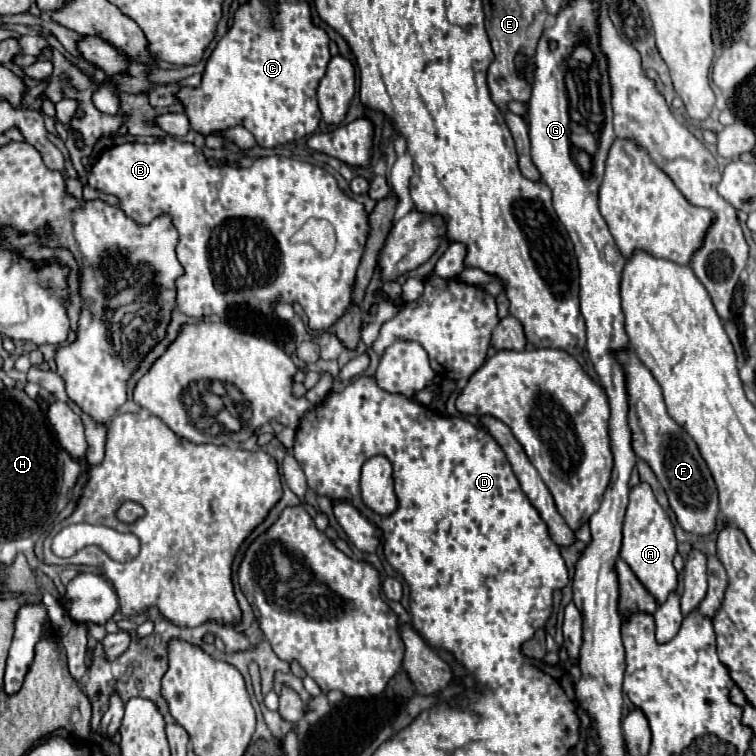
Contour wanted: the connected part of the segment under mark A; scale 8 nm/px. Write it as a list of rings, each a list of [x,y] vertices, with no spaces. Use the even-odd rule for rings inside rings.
[[[647,482],[635,484],[629,492],[629,506],[623,524],[621,558],[631,566],[635,576],[643,582],[643,586],[655,596],[659,604],[669,596],[669,592],[677,590],[677,570],[671,564],[675,554],[677,554],[677,538],[667,510],[661,508]]]

